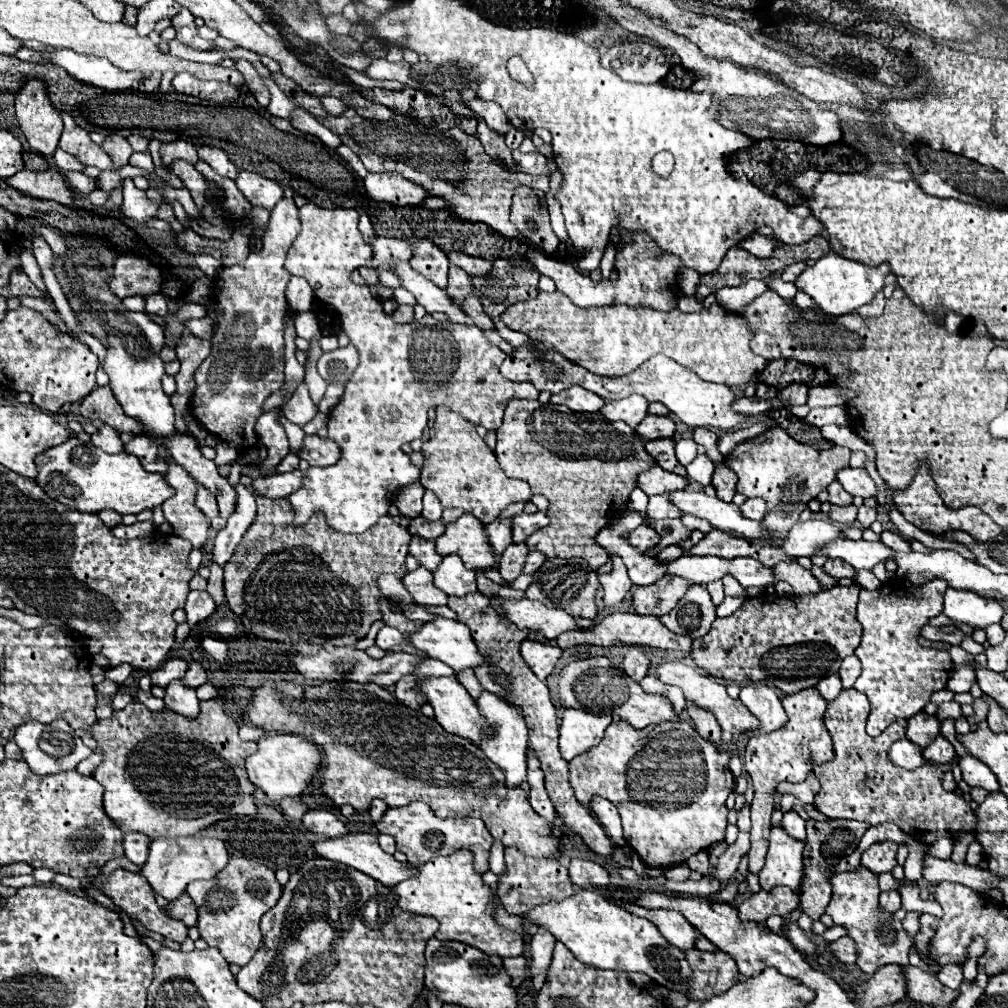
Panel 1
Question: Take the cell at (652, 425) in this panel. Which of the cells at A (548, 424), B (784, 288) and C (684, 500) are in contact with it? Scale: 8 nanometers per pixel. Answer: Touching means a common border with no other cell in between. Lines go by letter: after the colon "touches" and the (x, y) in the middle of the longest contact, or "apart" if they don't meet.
A: touches (638, 434)
B: apart
C: apart

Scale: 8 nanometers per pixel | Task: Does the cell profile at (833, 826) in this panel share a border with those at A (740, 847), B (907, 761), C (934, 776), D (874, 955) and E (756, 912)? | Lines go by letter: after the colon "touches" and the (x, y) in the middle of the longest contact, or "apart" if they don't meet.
A: apart
B: apart
C: touches (852, 819)
D: touches (831, 893)
E: touches (799, 899)

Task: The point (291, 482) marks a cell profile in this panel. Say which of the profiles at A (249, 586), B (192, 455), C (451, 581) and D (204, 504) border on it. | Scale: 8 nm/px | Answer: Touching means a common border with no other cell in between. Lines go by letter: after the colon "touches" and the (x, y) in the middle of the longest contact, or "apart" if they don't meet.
A: touches (265, 495)
B: apart
C: apart
D: apart

